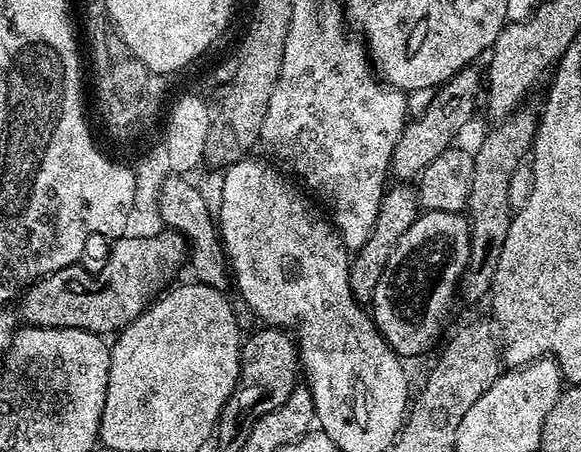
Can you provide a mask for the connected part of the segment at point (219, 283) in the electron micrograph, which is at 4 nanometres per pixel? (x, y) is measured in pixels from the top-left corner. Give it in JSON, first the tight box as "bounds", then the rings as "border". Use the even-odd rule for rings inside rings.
{"bounds":[162,174,230,291],"border":[[[170,174],[162,181],[163,222],[165,227],[185,236],[195,281],[223,291],[230,284],[230,271],[225,248],[221,245],[220,230],[211,204],[209,206],[205,196],[187,180],[189,179],[183,175]]]}

